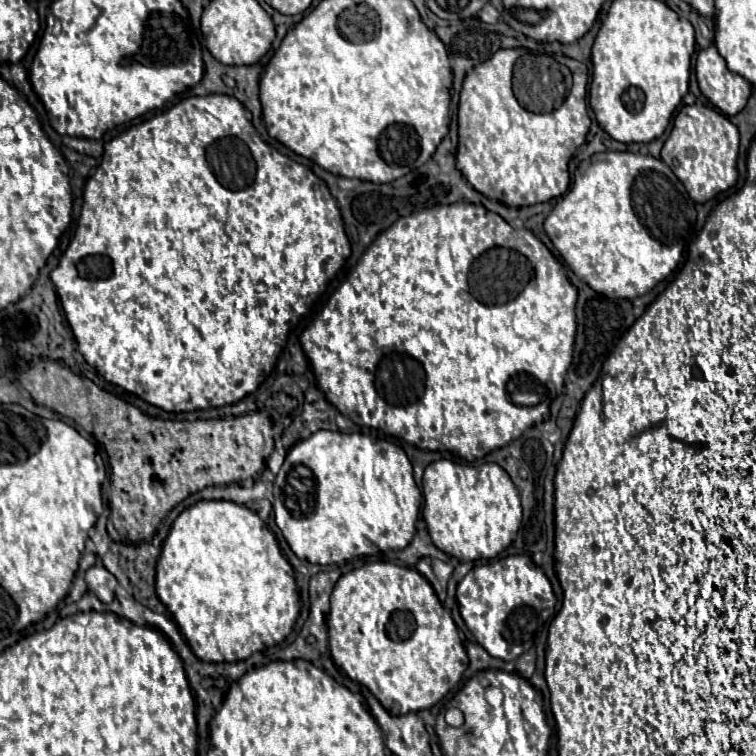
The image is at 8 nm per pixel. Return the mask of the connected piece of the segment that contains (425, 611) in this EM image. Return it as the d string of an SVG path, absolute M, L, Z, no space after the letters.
M376 561L376 563L366 563L362 565L360 569L354 569L346 575L342 575L338 579L338 583L334 585L334 591L332 591L332 599L330 599L330 609L326 616L328 626L328 642L329 653L334 659L334 663L346 671L346 675L356 681L360 685L366 685L370 689L370 693L382 703L382 707L392 713L394 717L396 715L406 715L406 713L416 713L416 711L422 711L422 709L430 709L432 705L436 705L448 691L452 685L456 685L464 673L464 669L468 667L468 655L464 651L464 645L460 641L459 631L449 610L443 607L442 603L438 601L432 585L428 585L428 579L424 575L420 575L416 569L410 569L410 567L400 567L400 565L392 565L392 563L386 563L386 561Z

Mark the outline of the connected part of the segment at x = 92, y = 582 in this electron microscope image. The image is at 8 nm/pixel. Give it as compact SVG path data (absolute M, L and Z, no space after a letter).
M94 565L86 571L86 583L88 589L102 601L102 603L110 603L114 599L114 589L118 585L116 577L102 565Z

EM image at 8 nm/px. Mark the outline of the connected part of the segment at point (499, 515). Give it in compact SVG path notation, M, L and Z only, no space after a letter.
M448 459L434 461L424 469L422 493L424 493L422 517L428 525L428 533L432 537L432 543L440 551L456 557L458 561L496 558L513 542L516 531L520 527L520 521L522 521L522 507L520 507L518 489L510 481L508 473L496 463L484 463L484 465L476 466L454 463Z

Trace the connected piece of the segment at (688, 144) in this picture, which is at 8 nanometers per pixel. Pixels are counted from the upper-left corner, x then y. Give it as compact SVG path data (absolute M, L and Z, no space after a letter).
M684 105L674 119L670 137L662 147L662 161L684 183L696 203L706 203L732 189L738 181L738 127L730 119L706 105Z

